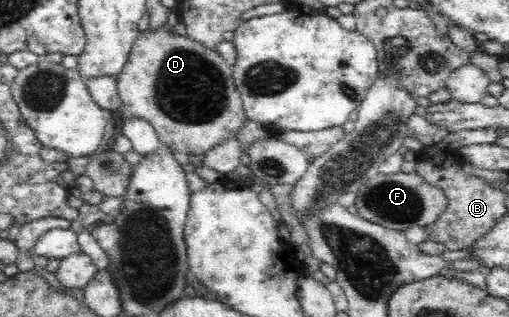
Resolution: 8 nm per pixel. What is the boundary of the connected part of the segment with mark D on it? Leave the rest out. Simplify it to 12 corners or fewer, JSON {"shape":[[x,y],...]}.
{"shape":[[163,26],[117,76],[173,152],[242,138],[232,66]]}

